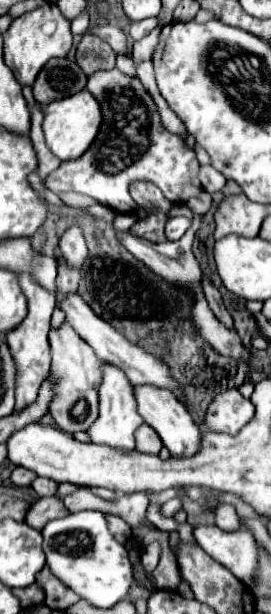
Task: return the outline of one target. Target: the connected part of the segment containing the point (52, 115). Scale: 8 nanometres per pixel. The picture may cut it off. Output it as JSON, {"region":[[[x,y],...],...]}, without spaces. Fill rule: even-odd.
{"region":[[[89,90],[77,92],[73,96],[67,96],[63,100],[45,106],[45,120],[43,120],[45,142],[59,160],[75,160],[83,156],[83,152],[93,144],[99,126],[101,126],[101,106]]]}

